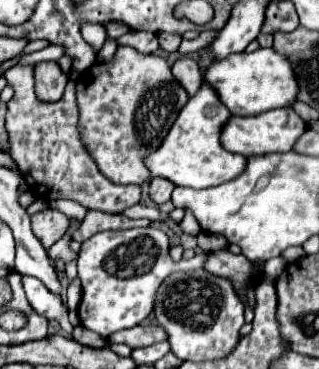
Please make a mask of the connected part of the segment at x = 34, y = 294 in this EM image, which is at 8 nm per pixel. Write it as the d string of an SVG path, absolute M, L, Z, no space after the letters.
M22 277L22 283L24 283L24 291L26 291L30 305L42 317L46 317L50 321L58 321L58 325L64 329L64 333L71 337L74 327L69 322L69 309L64 305L62 297L52 295L52 291L48 291L44 287L44 283L40 283L36 277Z

